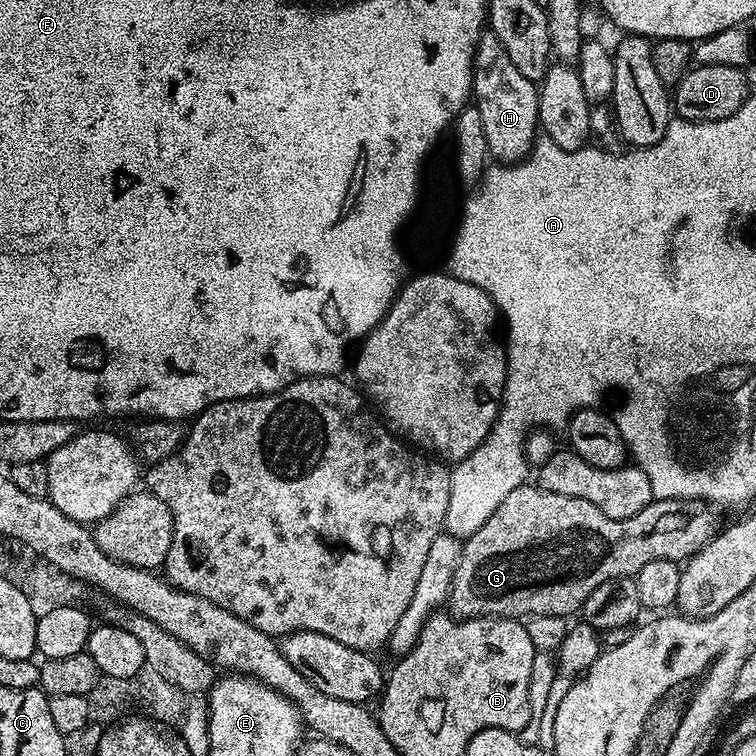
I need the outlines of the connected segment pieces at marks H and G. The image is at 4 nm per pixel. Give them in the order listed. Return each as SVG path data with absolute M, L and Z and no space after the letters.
M491 30L485 31L476 44L476 57L472 60L472 96L474 106L482 114L489 157L496 162L523 160L538 139L540 93L537 85L510 62L506 46L498 42Z
M525 482L521 488L510 490L510 495L502 502L502 506L498 506L498 510L494 510L494 514L490 514L490 518L486 518L486 523L476 533L463 541L462 558L458 562L452 578L450 605L452 604L453 609L451 608L451 611L460 618L505 616L507 620L520 620L535 616L571 617L571 612L579 613L583 609L586 598L590 598L590 594L594 594L594 590L598 590L598 586L602 586L602 582L610 582L614 578L622 578L623 576L634 578L638 574L638 570L642 570L642 566L646 566L646 562L654 562L654 558L684 562L689 556L699 552L718 530L715 516L717 513L715 511L712 511L713 513L707 512L707 510L712 511L700 502L653 499L652 503L646 506L646 510L638 510L638 514L634 514L634 518L619 520L602 514L602 510L598 510L598 506L594 506L594 502L586 502L586 498L570 498L570 494L554 494L535 483Z

